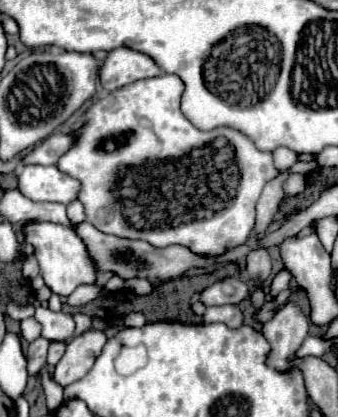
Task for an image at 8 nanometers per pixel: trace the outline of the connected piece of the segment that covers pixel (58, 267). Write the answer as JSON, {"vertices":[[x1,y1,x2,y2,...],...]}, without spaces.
{"vertices":[[29,223,23,229,25,241,35,247,35,257,41,267,41,275,45,285,57,293,59,297,69,297,79,285,93,285,99,271,95,271,95,263,91,263,91,255,87,255,87,247,83,239,71,229,55,223]]}

